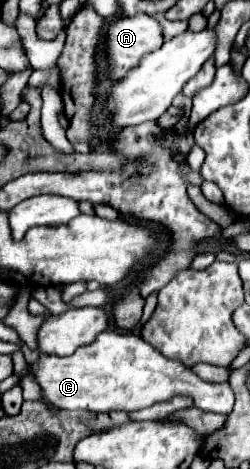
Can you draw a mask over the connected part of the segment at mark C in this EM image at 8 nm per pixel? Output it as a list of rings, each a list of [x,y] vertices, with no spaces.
[[[102,331],[94,343],[82,345],[66,357],[40,353],[40,359],[30,367],[30,375],[34,375],[34,381],[40,385],[42,399],[56,409],[86,409],[94,413],[138,411],[168,401],[174,395],[188,395],[198,409],[210,413],[228,415],[234,409],[234,391],[230,383],[202,381],[186,365],[166,359],[142,337],[130,333]]]

